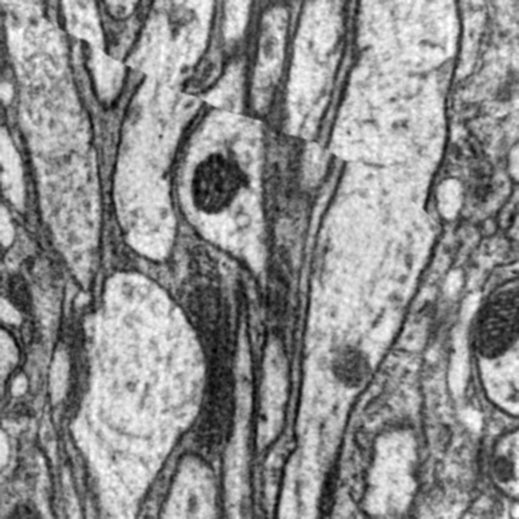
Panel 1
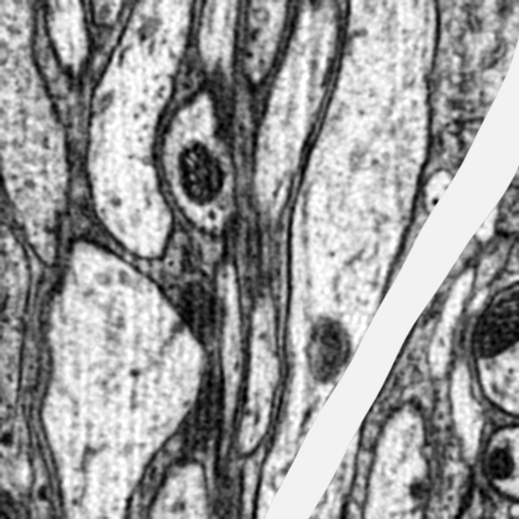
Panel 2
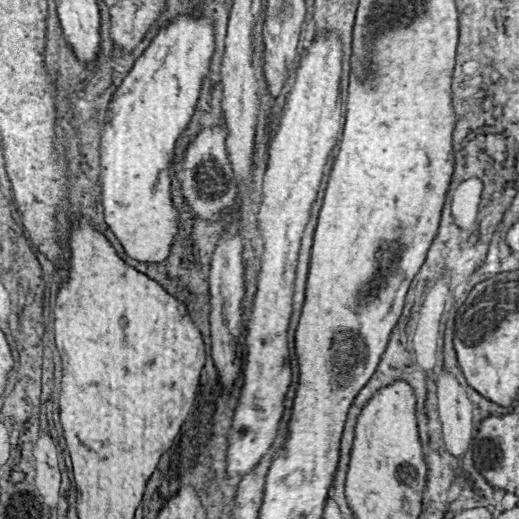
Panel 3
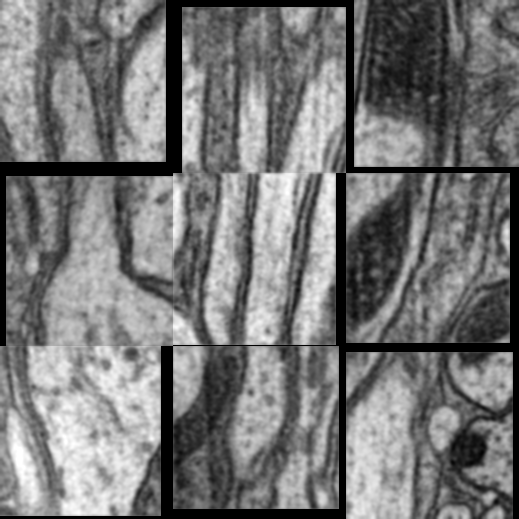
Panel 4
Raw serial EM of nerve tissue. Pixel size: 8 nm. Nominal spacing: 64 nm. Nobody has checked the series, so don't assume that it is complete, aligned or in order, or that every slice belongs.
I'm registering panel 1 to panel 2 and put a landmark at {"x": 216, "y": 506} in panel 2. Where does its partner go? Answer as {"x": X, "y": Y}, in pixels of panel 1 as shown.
{"x": 230, "y": 513}

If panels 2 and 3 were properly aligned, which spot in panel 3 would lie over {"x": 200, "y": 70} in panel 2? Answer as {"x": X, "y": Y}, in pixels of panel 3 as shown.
{"x": 223, "y": 91}

